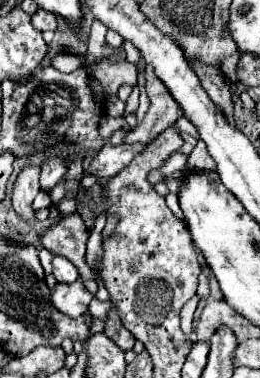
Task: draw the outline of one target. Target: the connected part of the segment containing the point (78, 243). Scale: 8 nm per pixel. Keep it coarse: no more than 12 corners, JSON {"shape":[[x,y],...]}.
{"shape":[[69,215],[45,231],[45,249],[67,257],[83,281],[97,277],[85,261],[87,227]]}

